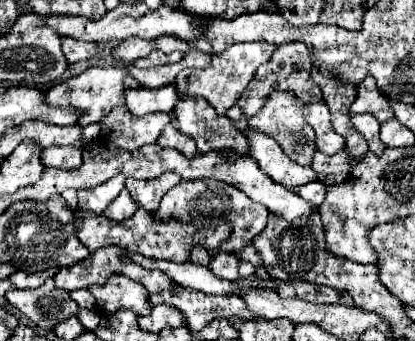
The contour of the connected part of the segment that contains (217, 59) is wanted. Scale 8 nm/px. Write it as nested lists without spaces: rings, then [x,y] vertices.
[[[257,41],[257,43],[237,43],[237,45],[229,47],[227,51],[215,55],[213,63],[205,71],[183,69],[177,75],[177,79],[175,79],[177,91],[179,91],[179,95],[203,97],[217,111],[217,115],[225,115],[225,111],[237,103],[237,99],[241,97],[241,91],[255,77],[259,65],[267,63],[271,59],[271,55],[273,55],[275,49],[277,47],[273,43],[261,43],[261,41]]]

